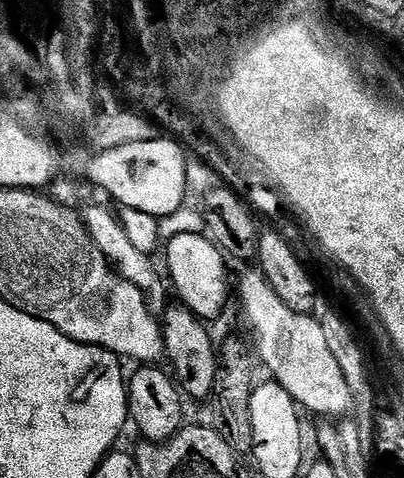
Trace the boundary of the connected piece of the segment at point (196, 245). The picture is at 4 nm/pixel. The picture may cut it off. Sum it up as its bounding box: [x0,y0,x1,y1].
[165,233,233,320]

